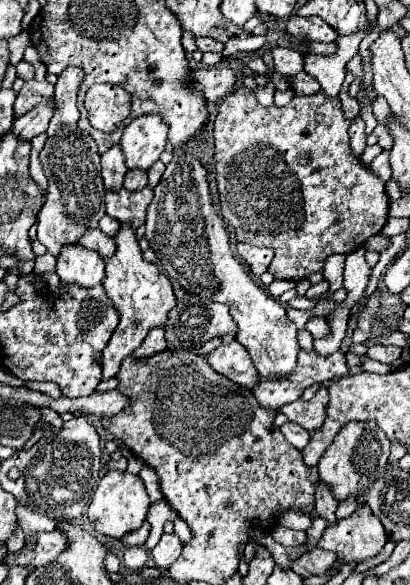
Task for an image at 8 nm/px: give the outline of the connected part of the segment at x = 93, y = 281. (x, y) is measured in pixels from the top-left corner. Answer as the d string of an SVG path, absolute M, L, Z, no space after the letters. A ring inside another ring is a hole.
M81 245L65 247L57 257L57 275L69 285L95 287L105 279L105 261L97 251L89 251Z

